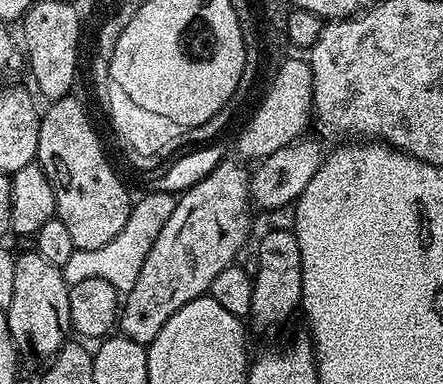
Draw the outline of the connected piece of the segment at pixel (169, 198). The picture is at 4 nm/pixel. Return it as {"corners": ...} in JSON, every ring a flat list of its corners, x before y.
{"corners":[[148,191,148,196,143,196,131,205,131,213,117,238,97,250,76,250,65,262,63,277,67,285,73,285,87,278,104,279,115,287,119,294,126,294,133,290,137,283,137,274,141,274,141,266,153,246,157,242,157,234,161,234,161,226,169,222,169,214,173,214,176,197,169,192]]}

